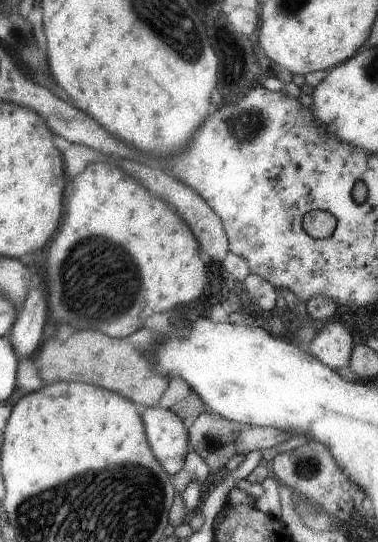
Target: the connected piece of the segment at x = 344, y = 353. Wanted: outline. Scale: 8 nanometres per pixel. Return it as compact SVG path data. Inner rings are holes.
M323 321L317 326L318 334L308 343L310 353L331 370L346 374L353 348L350 331L338 322L326 324Z

